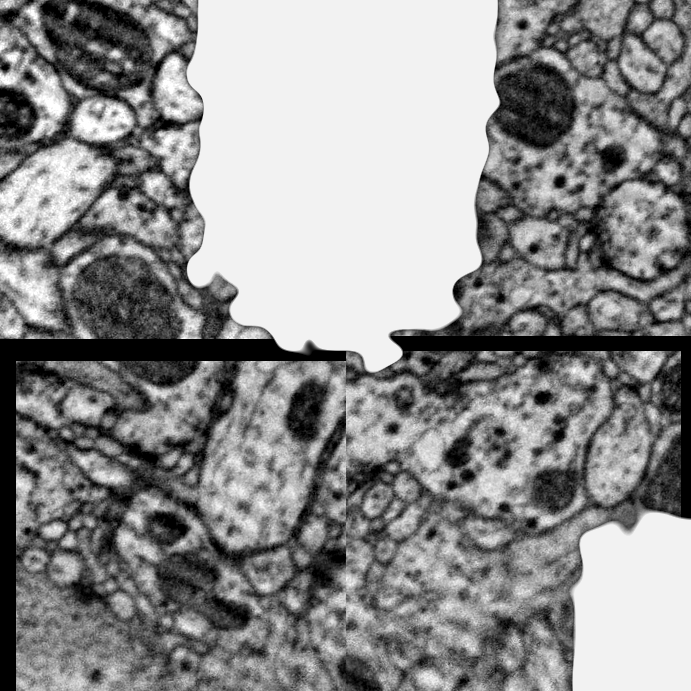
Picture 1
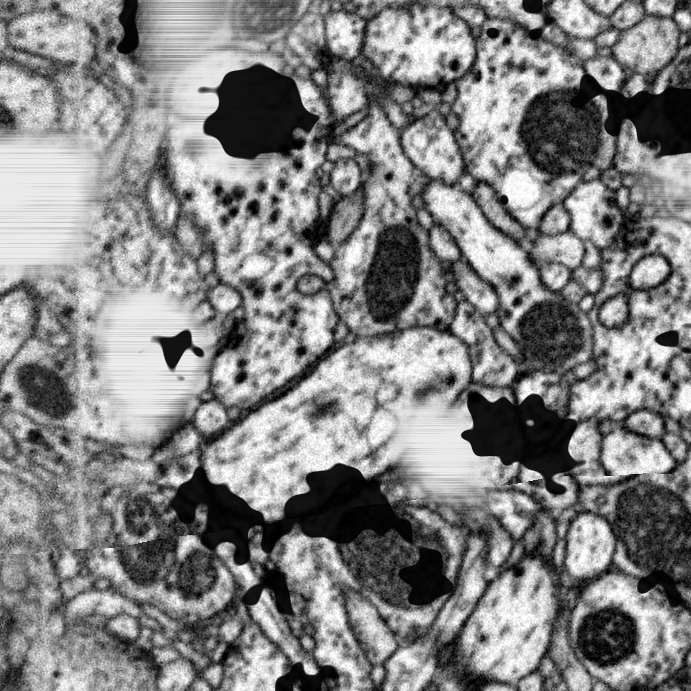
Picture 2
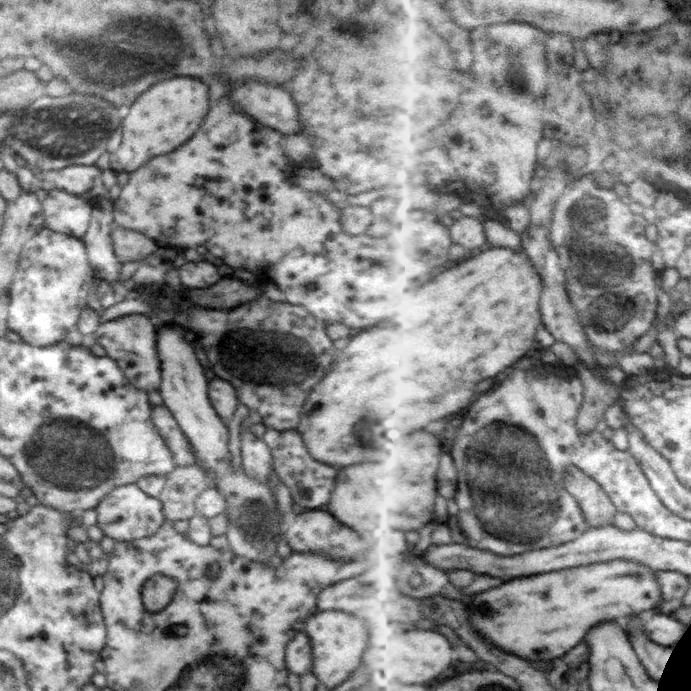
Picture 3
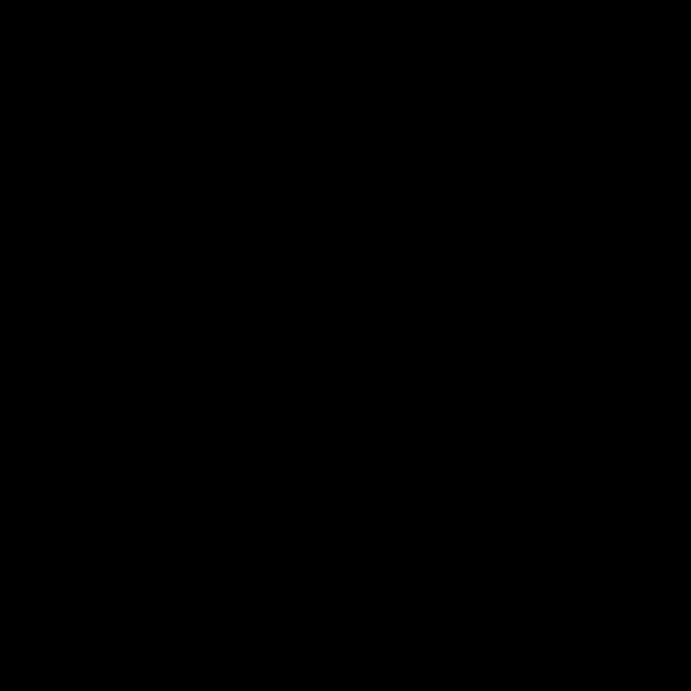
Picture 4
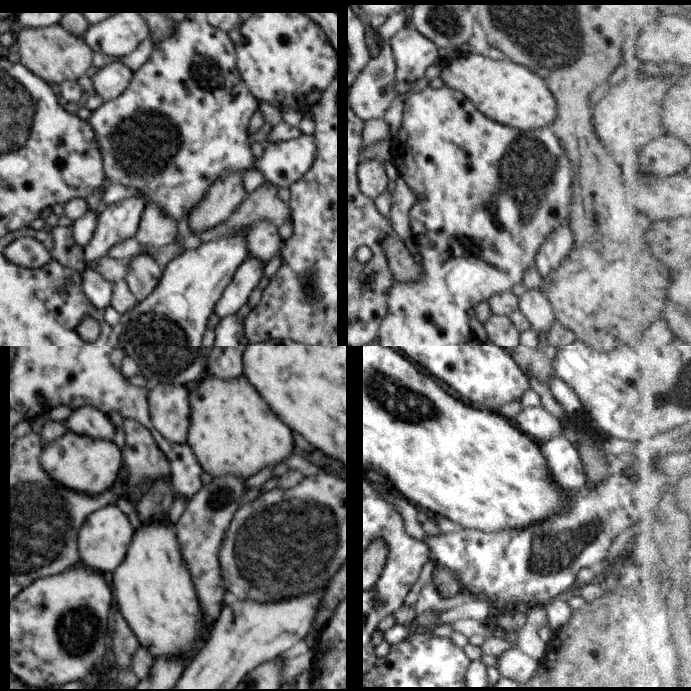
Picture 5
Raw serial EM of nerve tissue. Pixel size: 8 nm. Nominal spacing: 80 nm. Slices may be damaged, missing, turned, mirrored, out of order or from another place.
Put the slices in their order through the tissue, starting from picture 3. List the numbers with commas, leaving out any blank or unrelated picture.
3, 2, 1, 5

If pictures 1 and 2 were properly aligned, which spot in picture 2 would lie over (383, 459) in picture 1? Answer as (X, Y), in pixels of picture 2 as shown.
(247, 316)

